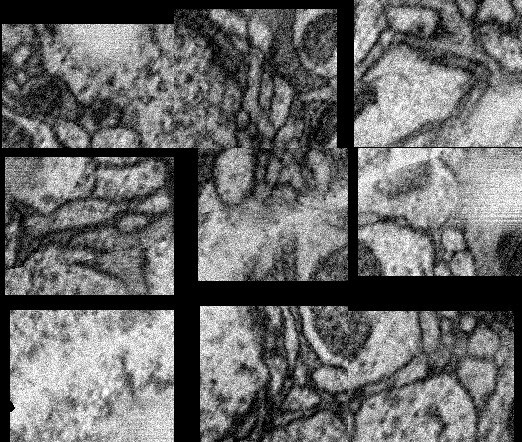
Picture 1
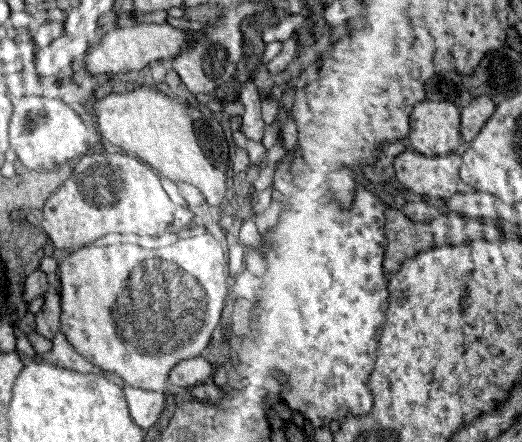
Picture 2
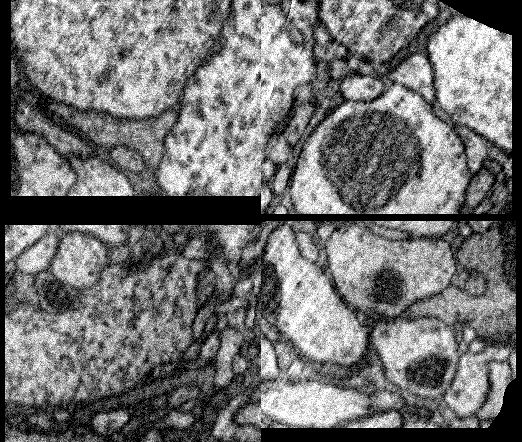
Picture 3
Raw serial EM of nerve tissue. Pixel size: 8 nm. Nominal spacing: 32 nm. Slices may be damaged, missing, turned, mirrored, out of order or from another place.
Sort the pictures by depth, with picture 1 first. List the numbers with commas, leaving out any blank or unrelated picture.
1, 2, 3

